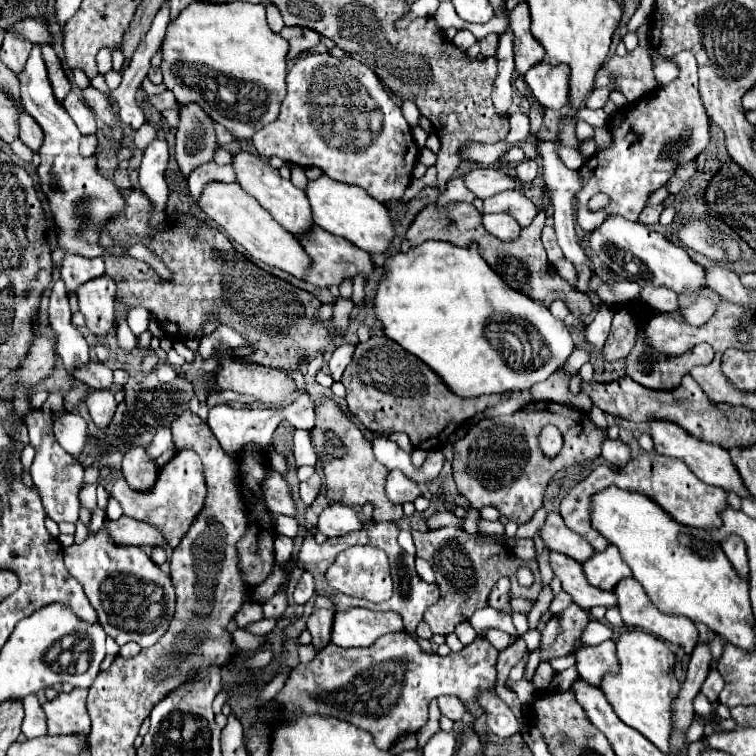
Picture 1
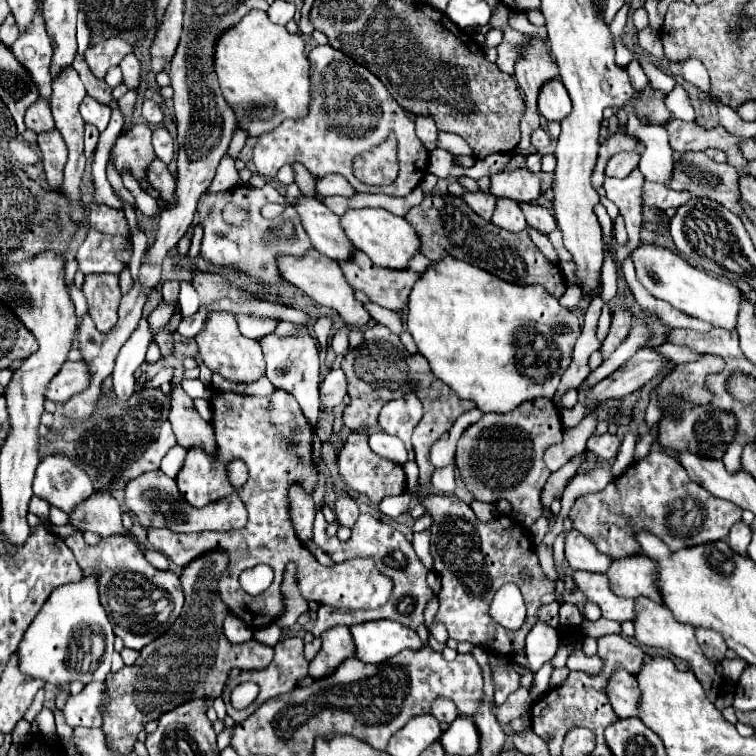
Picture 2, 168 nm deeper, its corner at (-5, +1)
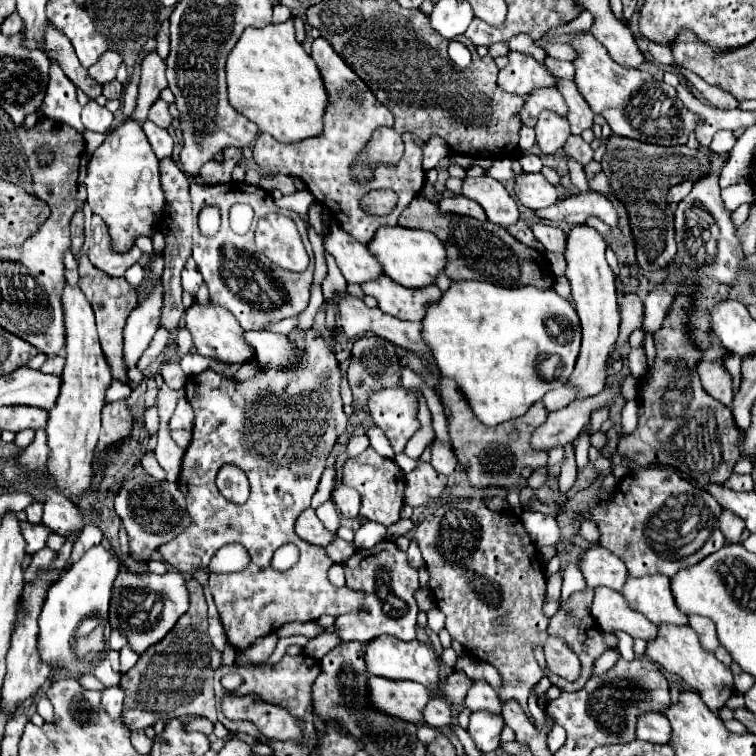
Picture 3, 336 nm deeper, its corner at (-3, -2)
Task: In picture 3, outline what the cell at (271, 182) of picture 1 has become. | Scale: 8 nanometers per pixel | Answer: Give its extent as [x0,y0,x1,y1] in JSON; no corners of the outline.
[322,220,382,284]

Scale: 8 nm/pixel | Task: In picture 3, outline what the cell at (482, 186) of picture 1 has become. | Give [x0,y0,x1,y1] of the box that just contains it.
[514,174,558,210]

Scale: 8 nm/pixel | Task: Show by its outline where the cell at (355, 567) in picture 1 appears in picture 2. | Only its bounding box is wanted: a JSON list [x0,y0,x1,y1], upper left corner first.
[148,389,392,631]

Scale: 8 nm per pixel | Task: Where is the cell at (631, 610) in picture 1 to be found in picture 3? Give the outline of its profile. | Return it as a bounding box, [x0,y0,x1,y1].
[646,626,734,712]

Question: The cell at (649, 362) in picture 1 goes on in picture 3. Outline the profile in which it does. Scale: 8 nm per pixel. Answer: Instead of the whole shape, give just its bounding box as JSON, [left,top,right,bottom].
[698,362,732,406]

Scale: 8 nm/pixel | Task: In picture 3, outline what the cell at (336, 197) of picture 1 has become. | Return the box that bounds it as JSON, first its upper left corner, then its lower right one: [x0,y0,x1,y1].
[366,226,446,288]

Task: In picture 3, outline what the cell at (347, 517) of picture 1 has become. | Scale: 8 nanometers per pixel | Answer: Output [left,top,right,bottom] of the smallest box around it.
[332,484,360,518]

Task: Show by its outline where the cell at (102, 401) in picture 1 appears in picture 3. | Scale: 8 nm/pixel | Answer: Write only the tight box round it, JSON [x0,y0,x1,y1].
[124,284,162,368]

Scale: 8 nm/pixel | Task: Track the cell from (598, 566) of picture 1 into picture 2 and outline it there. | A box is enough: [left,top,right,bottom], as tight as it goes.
[606,555,662,603]

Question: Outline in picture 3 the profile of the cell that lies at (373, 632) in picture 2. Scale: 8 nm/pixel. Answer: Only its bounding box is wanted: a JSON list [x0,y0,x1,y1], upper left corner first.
[364,634,440,688]

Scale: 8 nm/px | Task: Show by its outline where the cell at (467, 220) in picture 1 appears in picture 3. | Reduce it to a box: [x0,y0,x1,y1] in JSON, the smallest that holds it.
[400,196,554,290]

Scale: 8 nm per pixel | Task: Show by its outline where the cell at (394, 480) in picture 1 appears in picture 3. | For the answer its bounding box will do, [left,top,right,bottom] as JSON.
[414,498,580,720]

